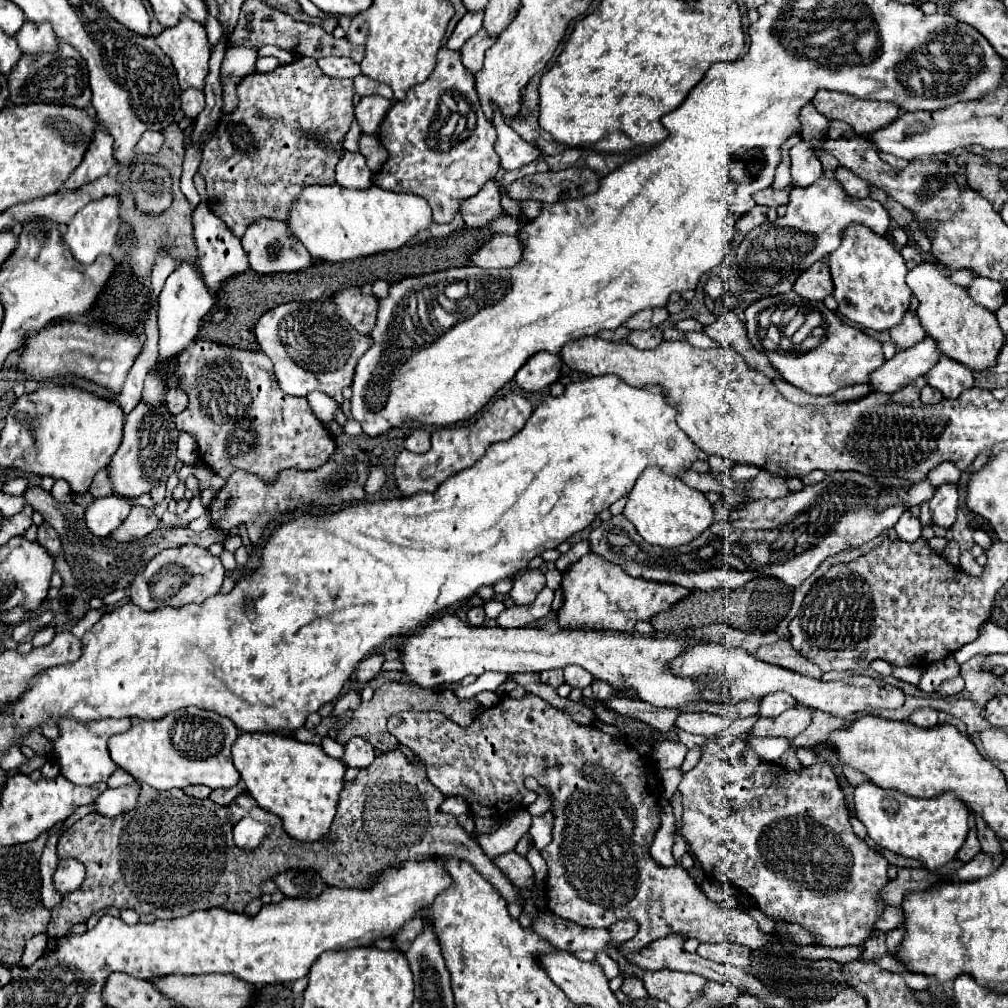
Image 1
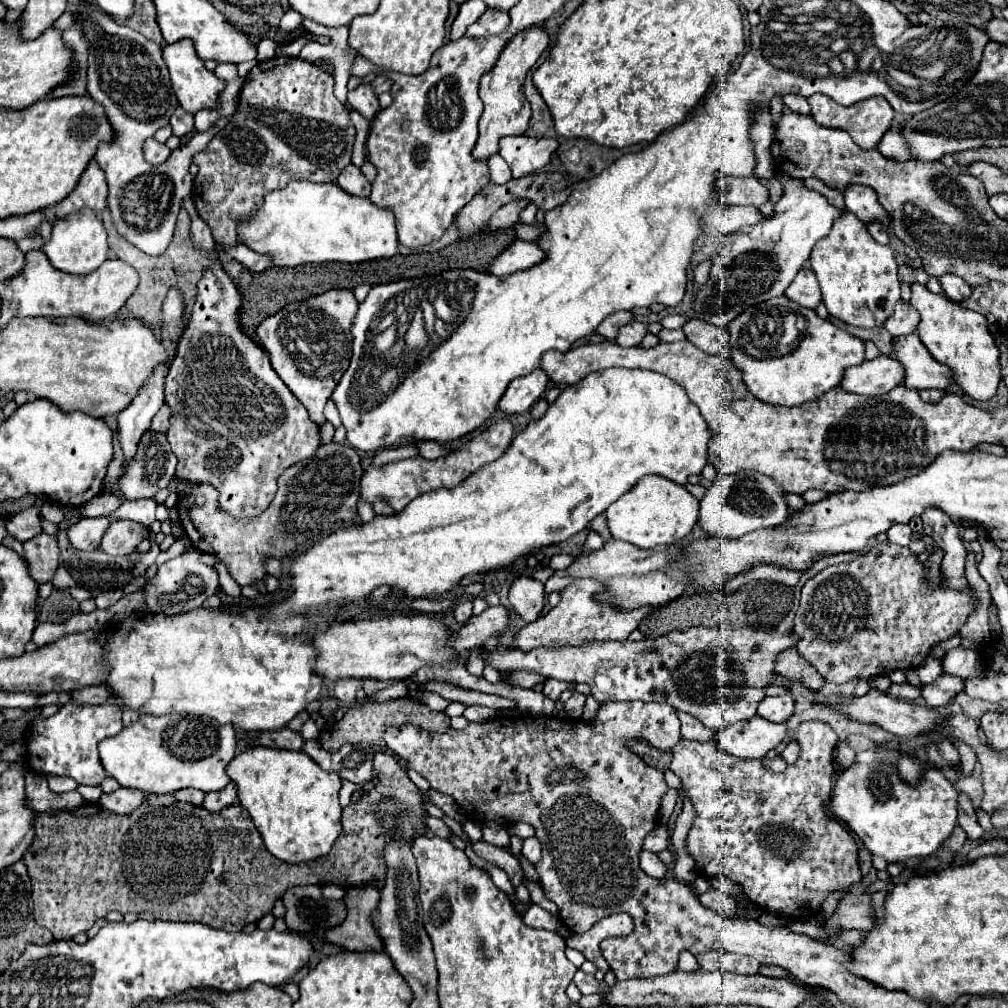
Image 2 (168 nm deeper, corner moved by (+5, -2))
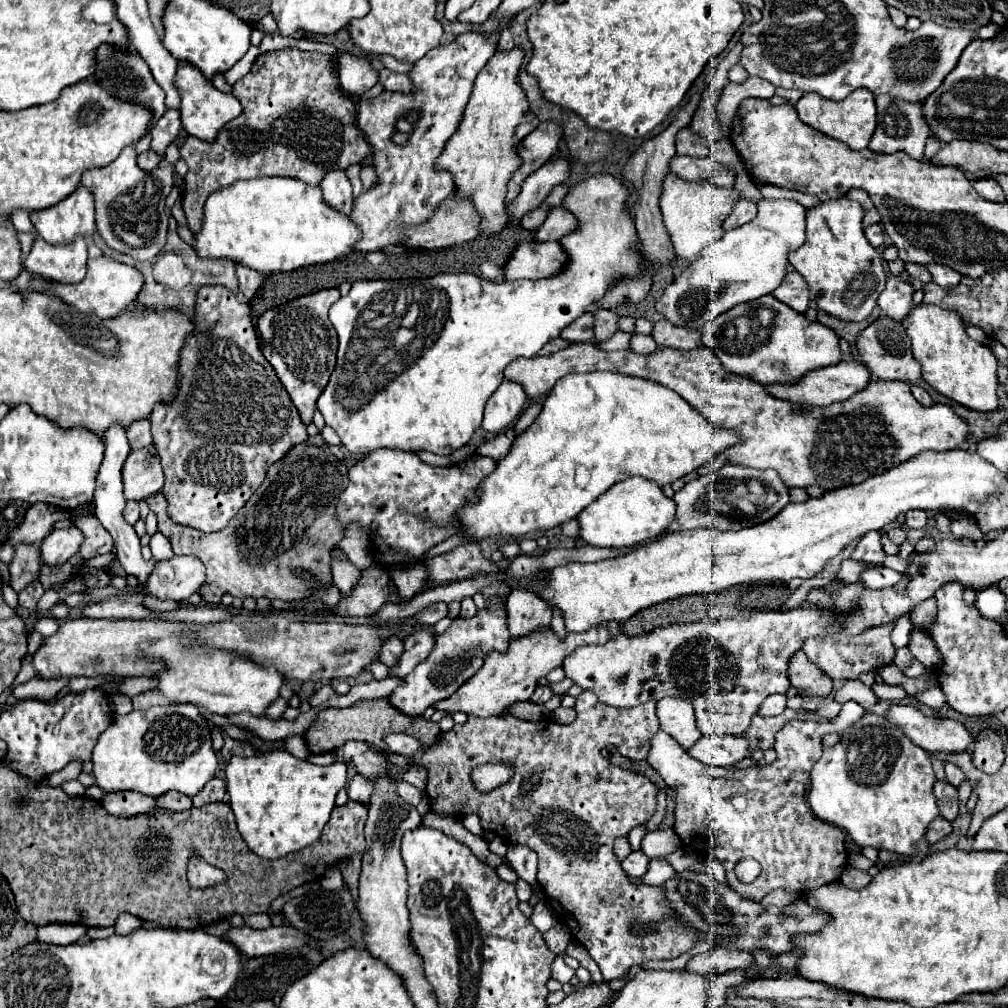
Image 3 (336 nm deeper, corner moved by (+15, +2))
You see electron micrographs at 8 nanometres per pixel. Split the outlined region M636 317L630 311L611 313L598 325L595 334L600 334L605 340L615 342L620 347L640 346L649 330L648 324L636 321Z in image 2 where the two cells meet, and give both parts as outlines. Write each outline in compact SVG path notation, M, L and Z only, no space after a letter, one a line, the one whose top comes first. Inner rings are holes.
M618 311L611 313L606 317L600 325L598 325L595 334L600 334L605 340L615 342L615 337L618 336L618 330L624 325L629 325L630 322L636 320L636 315L630 311Z
M635 320L630 322L629 325L620 327L618 336L615 337L615 343L624 348L640 346L647 333L649 333L648 324Z

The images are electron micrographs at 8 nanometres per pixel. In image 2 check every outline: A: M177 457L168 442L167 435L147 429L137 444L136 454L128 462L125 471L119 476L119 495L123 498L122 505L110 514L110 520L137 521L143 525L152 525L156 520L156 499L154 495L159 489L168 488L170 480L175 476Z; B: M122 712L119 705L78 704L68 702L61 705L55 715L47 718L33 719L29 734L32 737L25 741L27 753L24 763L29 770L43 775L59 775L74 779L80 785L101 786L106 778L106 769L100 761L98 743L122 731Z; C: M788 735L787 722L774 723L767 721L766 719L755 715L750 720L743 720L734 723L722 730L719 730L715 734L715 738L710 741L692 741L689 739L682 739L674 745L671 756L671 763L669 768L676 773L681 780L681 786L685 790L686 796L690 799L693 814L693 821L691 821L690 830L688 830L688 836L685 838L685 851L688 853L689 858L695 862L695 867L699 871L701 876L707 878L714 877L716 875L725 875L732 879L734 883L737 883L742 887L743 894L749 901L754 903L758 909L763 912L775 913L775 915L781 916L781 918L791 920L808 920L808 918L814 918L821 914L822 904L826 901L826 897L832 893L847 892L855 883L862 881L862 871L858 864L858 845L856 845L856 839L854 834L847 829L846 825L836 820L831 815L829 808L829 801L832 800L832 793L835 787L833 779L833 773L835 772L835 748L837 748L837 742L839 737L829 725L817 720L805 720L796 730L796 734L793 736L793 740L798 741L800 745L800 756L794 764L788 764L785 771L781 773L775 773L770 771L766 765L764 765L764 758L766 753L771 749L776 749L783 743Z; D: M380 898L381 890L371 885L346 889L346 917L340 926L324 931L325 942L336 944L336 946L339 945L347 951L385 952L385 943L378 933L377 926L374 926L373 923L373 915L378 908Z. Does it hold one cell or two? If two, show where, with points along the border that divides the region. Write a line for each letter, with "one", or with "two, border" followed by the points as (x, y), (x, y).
A: two, border (152, 497), (137, 498), (123, 500)
B: one
C: two, border (715, 738), (717, 746), (729, 754), (742, 758), (763, 758)
D: one

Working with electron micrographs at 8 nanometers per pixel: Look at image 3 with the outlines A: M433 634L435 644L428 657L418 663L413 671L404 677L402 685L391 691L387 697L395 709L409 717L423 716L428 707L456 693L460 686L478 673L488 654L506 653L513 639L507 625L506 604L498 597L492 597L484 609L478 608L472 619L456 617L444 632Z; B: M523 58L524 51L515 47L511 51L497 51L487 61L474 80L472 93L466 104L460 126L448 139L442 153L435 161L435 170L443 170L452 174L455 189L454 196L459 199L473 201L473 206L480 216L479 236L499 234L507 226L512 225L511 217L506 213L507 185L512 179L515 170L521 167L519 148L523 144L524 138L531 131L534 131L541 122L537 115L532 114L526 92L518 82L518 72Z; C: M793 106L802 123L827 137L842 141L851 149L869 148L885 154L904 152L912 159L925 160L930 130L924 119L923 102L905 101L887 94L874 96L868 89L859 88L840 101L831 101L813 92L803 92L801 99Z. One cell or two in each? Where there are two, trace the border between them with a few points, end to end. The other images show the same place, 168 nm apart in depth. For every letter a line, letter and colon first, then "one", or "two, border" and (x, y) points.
A: one
B: one
C: two, border (875, 96), (876, 126), (868, 141), (868, 147)

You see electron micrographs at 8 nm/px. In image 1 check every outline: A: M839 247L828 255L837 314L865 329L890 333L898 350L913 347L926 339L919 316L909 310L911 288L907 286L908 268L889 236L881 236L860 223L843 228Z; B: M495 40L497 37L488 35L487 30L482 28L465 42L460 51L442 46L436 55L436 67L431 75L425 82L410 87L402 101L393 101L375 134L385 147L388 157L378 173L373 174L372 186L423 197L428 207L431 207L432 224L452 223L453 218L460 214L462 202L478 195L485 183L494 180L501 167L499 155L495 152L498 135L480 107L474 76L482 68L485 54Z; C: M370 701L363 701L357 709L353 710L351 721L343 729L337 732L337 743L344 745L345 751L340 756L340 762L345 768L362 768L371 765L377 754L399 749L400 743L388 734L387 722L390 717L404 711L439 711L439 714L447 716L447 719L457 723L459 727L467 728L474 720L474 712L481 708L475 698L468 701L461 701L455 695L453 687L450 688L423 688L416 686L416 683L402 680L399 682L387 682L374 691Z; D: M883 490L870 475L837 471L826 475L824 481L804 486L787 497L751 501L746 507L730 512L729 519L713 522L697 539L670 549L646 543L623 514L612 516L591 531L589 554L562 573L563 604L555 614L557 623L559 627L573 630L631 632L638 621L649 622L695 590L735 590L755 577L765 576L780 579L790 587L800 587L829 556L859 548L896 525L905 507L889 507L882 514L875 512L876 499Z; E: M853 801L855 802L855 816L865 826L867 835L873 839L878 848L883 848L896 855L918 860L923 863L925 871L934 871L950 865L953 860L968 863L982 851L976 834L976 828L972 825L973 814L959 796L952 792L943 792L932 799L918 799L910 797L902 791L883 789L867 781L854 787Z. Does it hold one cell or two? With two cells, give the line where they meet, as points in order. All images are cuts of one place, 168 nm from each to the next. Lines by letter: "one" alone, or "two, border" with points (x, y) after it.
A: two, border (908, 310), (902, 315), (900, 321), (887, 332)
B: two, border (460, 51), (461, 61), (473, 74)
C: two, border (344, 745), (352, 737), (361, 736), (377, 753)
D: two, border (589, 554), (596, 554), (605, 561), (617, 565), (631, 577), (679, 585), (691, 591)
E: two, border (971, 823), (963, 839), (963, 844), (955, 854), (955, 858)

